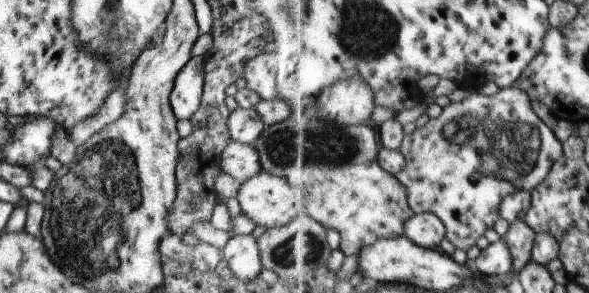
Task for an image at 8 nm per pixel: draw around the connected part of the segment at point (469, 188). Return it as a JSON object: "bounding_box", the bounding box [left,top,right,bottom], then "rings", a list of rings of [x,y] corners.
{"bounding_box":[397,84,564,252],"rings":[[[517,84],[504,89],[495,89],[494,93],[488,96],[475,92],[461,102],[450,103],[442,109],[442,113],[438,117],[430,118],[424,127],[420,127],[411,134],[405,135],[400,151],[403,156],[406,156],[407,164],[397,177],[406,186],[409,204],[416,214],[430,212],[439,216],[445,222],[446,239],[456,248],[460,248],[465,252],[469,248],[473,248],[476,244],[475,242],[479,240],[480,236],[483,236],[485,230],[493,228],[495,220],[501,217],[501,202],[518,190],[532,191],[537,188],[549,176],[556,162],[564,155],[563,143],[559,142],[555,132],[535,114],[531,101],[529,94],[525,90],[521,90]]]}

